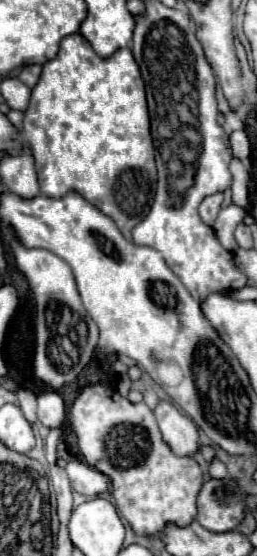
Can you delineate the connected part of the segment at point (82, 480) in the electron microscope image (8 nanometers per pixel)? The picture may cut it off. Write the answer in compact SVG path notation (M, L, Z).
M70 461L66 465L66 473L72 483L72 489L84 497L96 497L108 489L108 477L82 461Z

